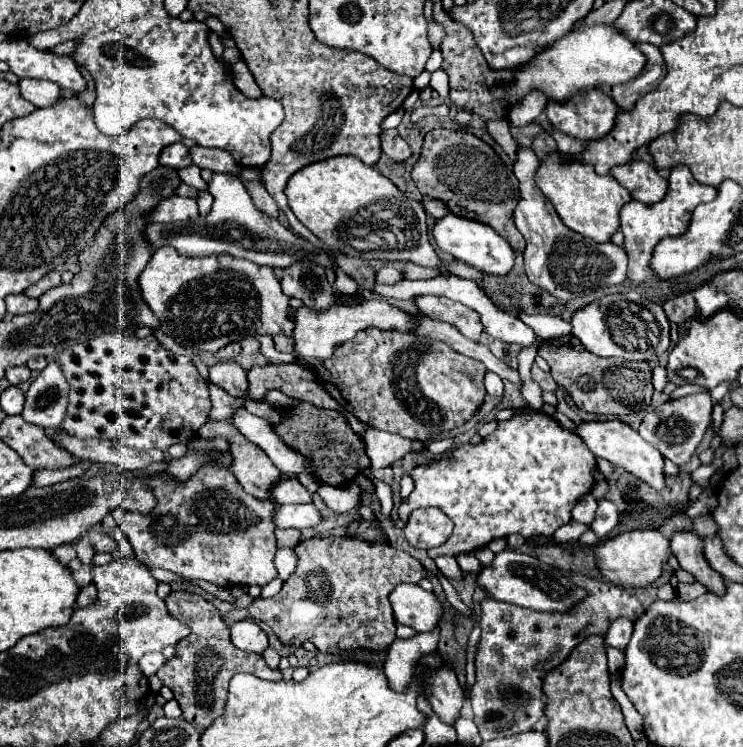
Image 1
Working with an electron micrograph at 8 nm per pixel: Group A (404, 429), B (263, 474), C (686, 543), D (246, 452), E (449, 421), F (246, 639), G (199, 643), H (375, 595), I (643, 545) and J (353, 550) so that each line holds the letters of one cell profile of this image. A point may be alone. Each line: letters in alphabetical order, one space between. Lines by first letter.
A E
B D
C
F
G
H J
I

